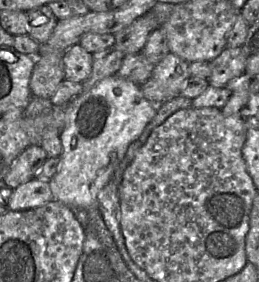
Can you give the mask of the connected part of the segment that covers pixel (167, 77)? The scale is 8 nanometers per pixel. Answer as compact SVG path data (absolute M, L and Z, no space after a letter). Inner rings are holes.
M169 52L154 66L151 79L162 85L167 100L180 95L183 82L190 77L189 63Z

